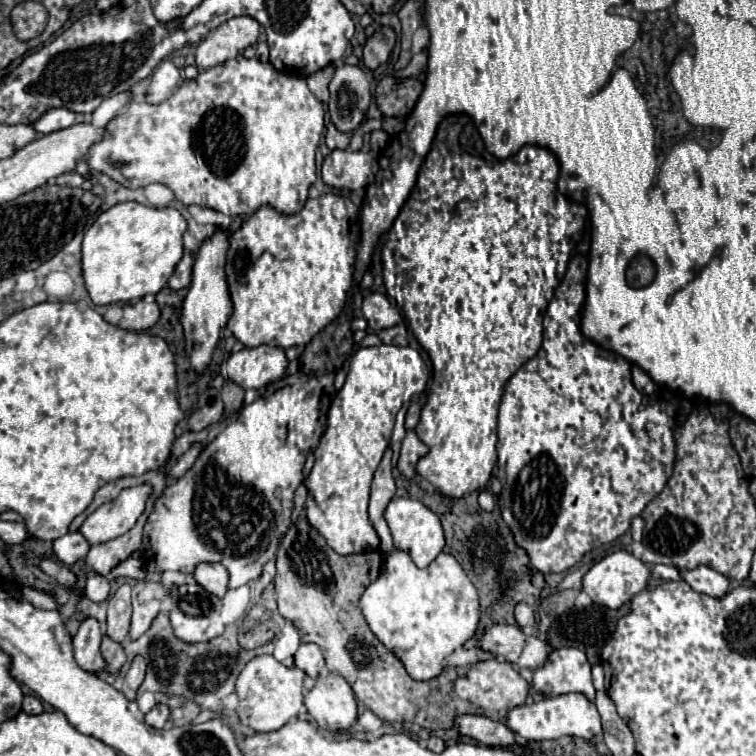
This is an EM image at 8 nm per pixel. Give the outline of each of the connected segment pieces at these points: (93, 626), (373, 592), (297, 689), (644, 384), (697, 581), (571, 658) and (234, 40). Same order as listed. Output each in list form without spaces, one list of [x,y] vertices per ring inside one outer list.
[[[87,617],[83,619],[77,635],[73,637],[73,651],[75,651],[75,661],[79,663],[81,669],[85,671],[103,671],[103,657],[99,651],[103,633],[101,633],[101,625],[95,617]]]
[[[395,551],[387,557],[379,579],[365,589],[361,609],[371,631],[405,665],[409,677],[415,681],[429,681],[445,671],[449,655],[477,633],[481,621],[477,589],[451,553],[439,553],[427,569],[419,569],[407,553]]]
[[[259,655],[251,659],[237,679],[237,715],[241,723],[253,731],[269,733],[281,729],[289,719],[297,717],[303,707],[303,677],[297,667],[285,667],[273,655]]]
[[[633,365],[633,381],[635,381],[635,387],[641,391],[641,393],[653,393],[657,389],[657,385],[651,381],[651,377],[647,377],[647,373],[643,373],[643,369],[639,369],[637,365]]]
[[[701,565],[699,569],[693,571],[681,571],[683,579],[697,591],[697,593],[705,593],[709,597],[723,597],[729,591],[729,577],[721,575],[705,565]]]
[[[573,647],[553,651],[547,663],[533,673],[533,689],[545,697],[583,693],[589,701],[595,701],[591,665],[585,653]]]
[[[233,17],[207,33],[197,45],[195,59],[199,69],[211,69],[241,55],[259,39],[259,23],[253,17]]]

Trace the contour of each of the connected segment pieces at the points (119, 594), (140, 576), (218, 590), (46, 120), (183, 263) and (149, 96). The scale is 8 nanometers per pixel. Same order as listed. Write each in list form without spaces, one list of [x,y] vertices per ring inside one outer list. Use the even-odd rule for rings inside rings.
[[[121,585],[115,595],[107,601],[107,637],[121,643],[131,625],[131,587]]]
[[[129,557],[129,559],[125,559],[123,563],[119,563],[119,565],[107,575],[107,579],[113,581],[113,579],[117,579],[117,577],[121,577],[121,575],[131,577],[131,579],[135,579],[135,581],[143,581],[145,575],[147,575],[147,571],[145,571],[145,565],[143,565],[141,559]]]
[[[199,563],[193,571],[193,577],[203,589],[217,597],[223,597],[227,591],[229,573],[227,569],[223,569],[221,563]]]
[[[61,107],[61,109],[49,109],[47,113],[43,113],[43,117],[39,117],[39,121],[33,123],[33,127],[35,127],[37,133],[47,135],[47,133],[65,129],[73,123],[75,123],[75,113]]]
[[[185,253],[183,259],[177,263],[173,275],[169,277],[169,287],[171,289],[185,289],[185,287],[189,287],[191,275],[193,275],[193,257],[189,253]]]
[[[169,59],[161,61],[161,65],[155,69],[151,77],[151,85],[145,93],[145,101],[151,105],[163,103],[167,97],[171,97],[171,93],[179,87],[179,83],[181,83],[179,69]]]

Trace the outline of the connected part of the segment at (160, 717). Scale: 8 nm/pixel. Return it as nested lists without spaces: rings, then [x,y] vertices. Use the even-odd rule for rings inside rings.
[[[157,705],[157,707],[153,707],[145,715],[145,723],[151,725],[151,727],[155,727],[155,729],[161,729],[167,719],[169,719],[169,707],[167,705]]]

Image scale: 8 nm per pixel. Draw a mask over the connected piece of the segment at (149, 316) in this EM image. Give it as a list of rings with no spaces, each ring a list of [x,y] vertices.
[[[135,299],[123,305],[123,317],[117,325],[129,331],[143,331],[153,327],[157,319],[159,319],[159,307],[153,299]]]

